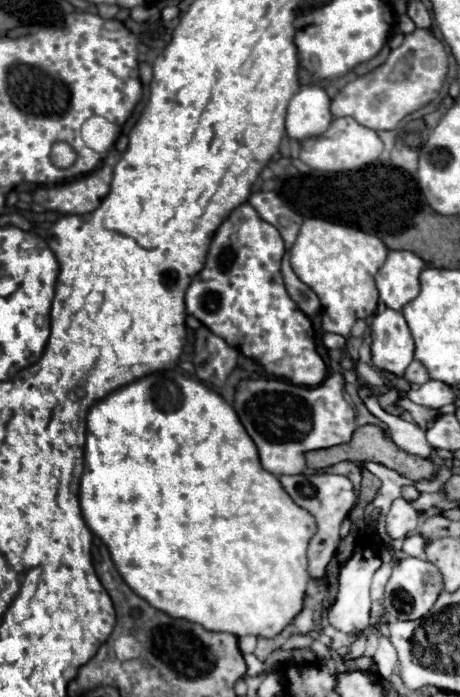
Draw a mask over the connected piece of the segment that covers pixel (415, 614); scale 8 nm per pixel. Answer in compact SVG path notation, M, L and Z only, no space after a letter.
M404 558L396 562L392 576L386 584L384 606L386 606L386 612L390 612L398 620L418 620L428 614L428 610L434 606L442 590L444 590L444 584L442 584L440 570L432 562L418 560L418 558Z

